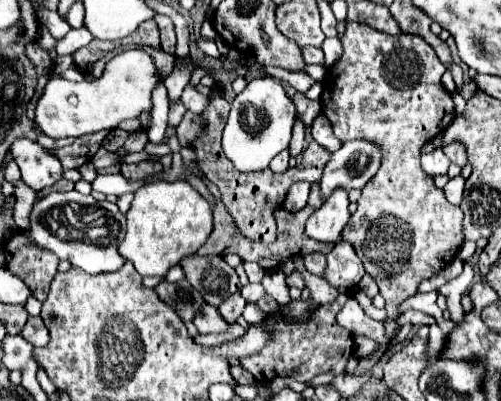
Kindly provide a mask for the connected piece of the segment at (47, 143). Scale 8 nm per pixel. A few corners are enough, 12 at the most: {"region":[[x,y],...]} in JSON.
{"region":[[38,135],[44,149],[60,149],[74,143],[74,139],[48,139]]}

